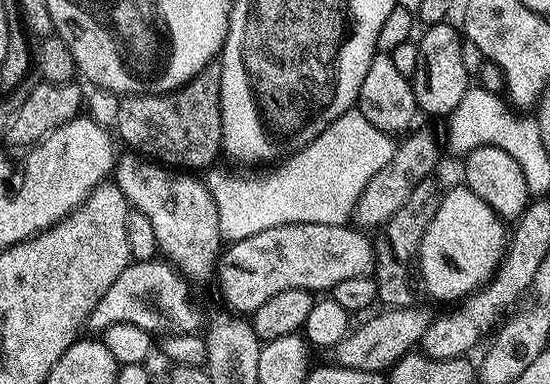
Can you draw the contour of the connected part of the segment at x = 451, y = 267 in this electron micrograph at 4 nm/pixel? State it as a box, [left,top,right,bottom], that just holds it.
[419,185,509,303]

